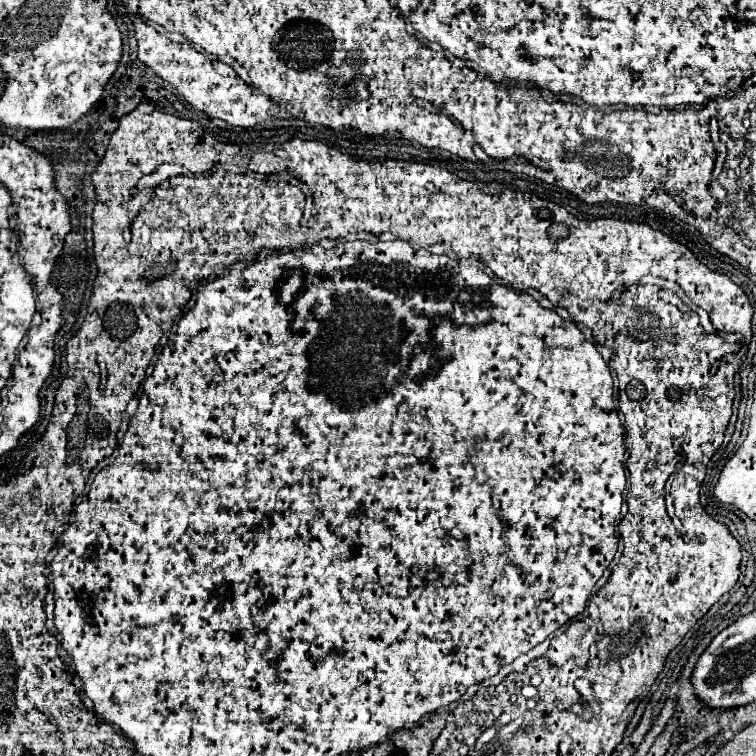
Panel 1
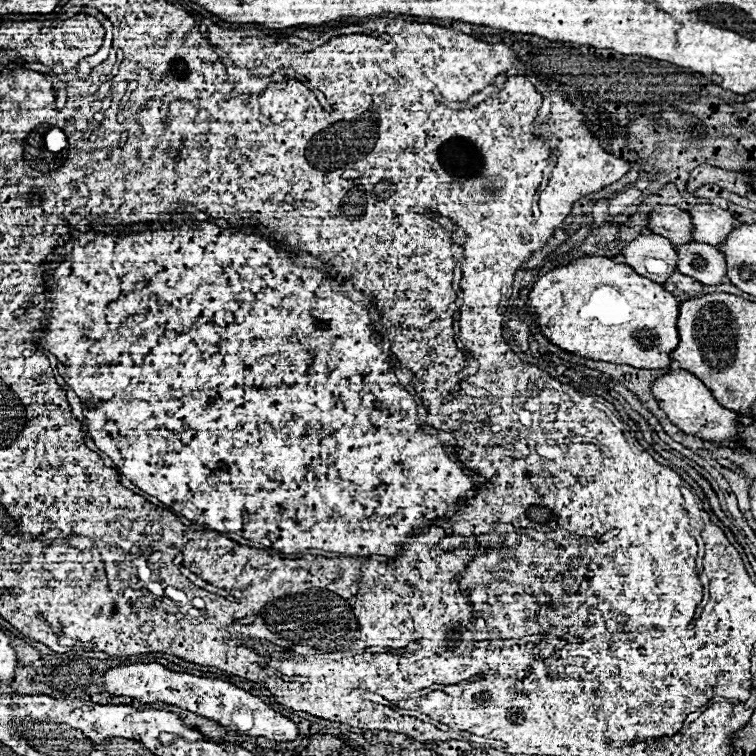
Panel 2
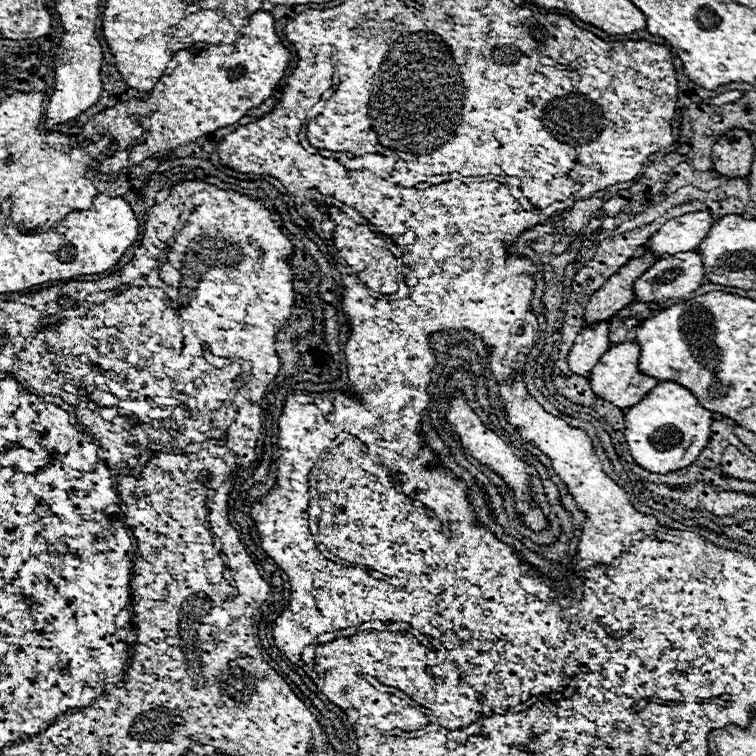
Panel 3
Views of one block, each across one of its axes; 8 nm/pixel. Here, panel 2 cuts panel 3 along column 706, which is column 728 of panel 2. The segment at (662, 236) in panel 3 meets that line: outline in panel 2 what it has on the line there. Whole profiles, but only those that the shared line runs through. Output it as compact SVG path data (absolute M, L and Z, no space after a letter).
M696 204L688 210L692 216L692 238L696 242L704 242L710 246L718 246L736 228L736 220L730 212L714 206L714 204Z

